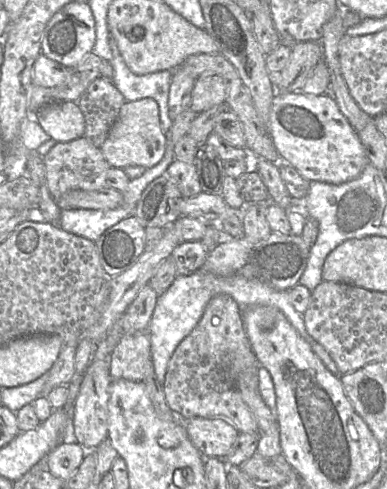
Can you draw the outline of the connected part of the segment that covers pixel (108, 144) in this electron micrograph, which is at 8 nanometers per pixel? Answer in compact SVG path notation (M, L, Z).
M144 98L122 105L101 150L110 167L142 166L149 169L162 160L166 147L167 138L160 128L158 104L151 98Z

